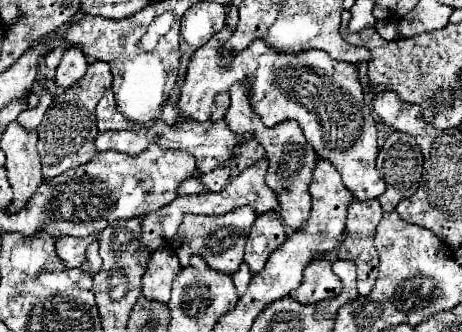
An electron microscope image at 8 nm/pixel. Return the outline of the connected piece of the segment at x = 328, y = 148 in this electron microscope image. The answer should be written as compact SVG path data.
M223 28L191 56L187 78L181 86L181 112L187 118L205 122L215 110L213 104L217 94L229 92L237 82L247 82L251 108L267 126L297 120L317 156L329 160L339 170L343 184L355 198L379 198L385 192L385 182L375 170L377 128L373 112L365 104L359 68L355 64L333 60L323 50L307 50L297 56L287 56L265 46L261 40L255 40L239 54L219 54L219 46L229 40L231 34L229 28Z

